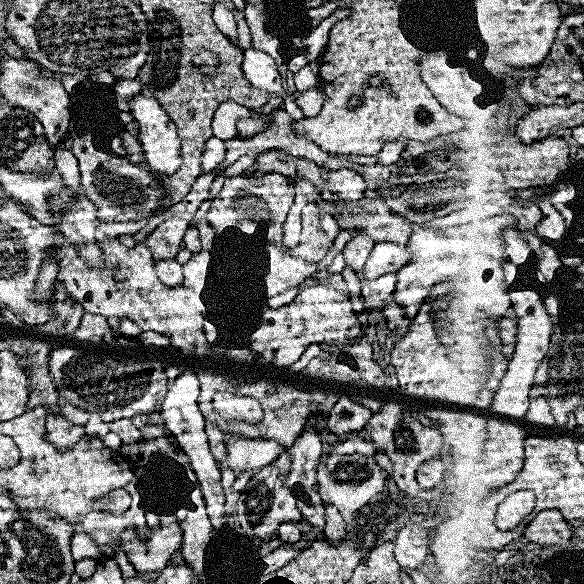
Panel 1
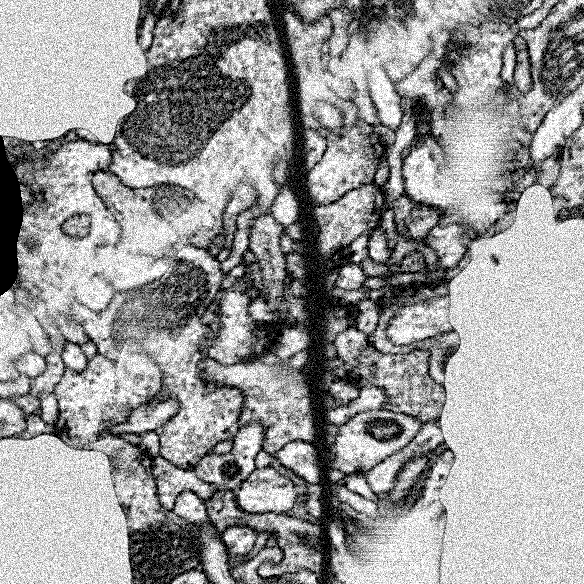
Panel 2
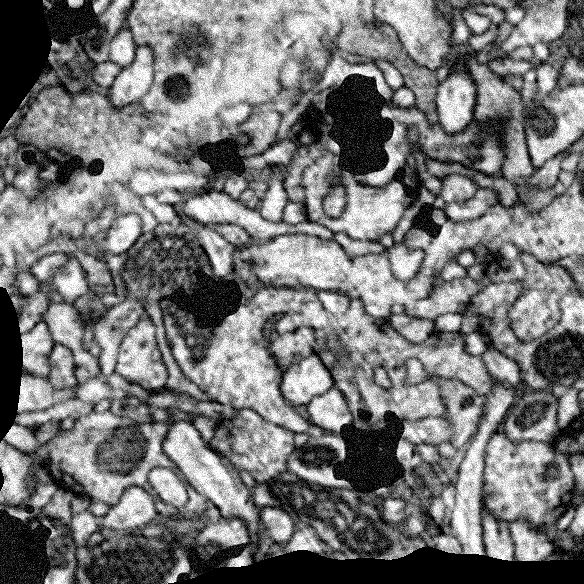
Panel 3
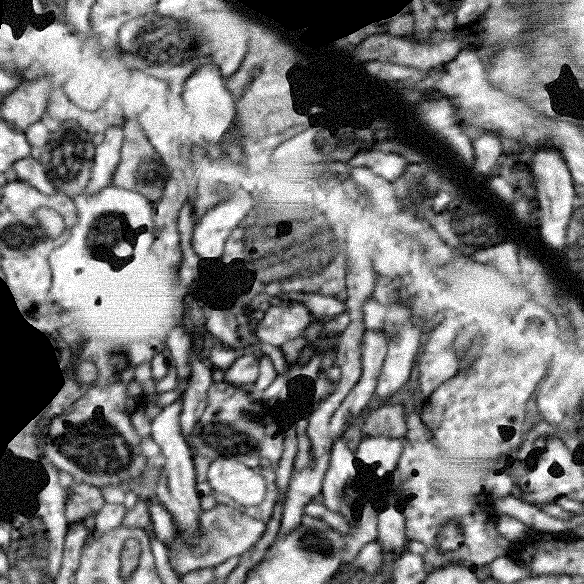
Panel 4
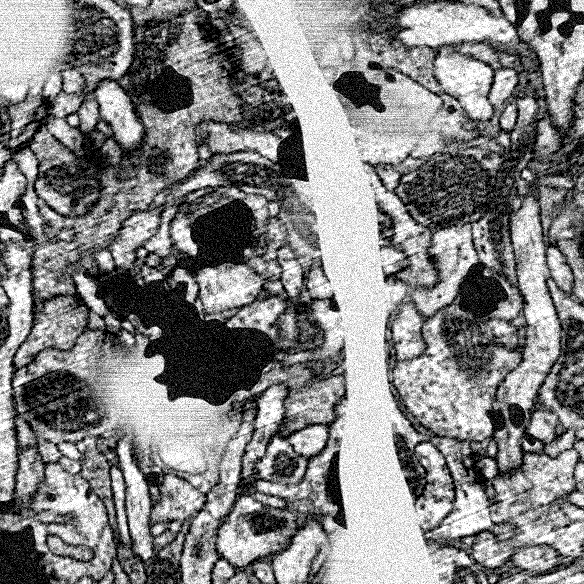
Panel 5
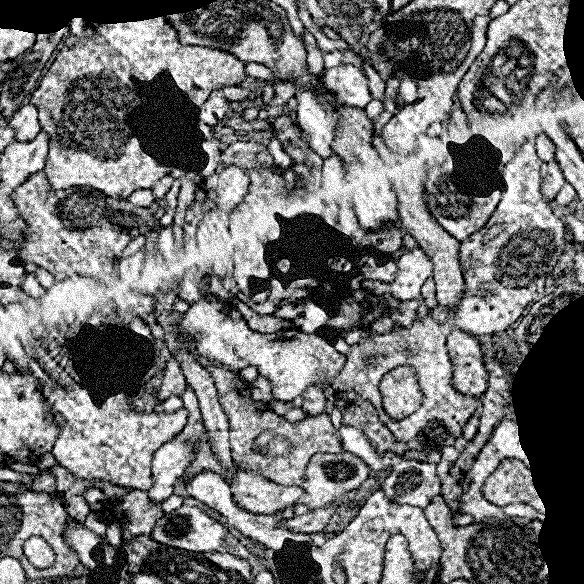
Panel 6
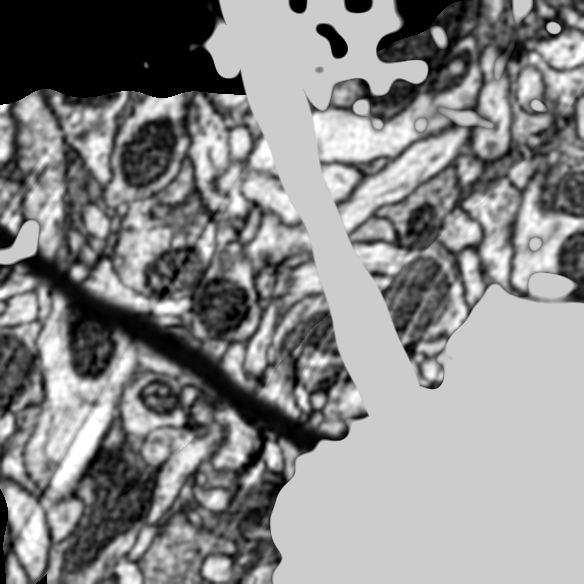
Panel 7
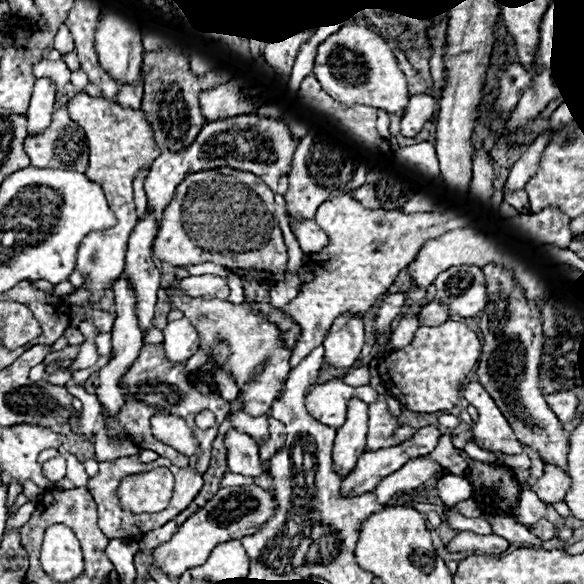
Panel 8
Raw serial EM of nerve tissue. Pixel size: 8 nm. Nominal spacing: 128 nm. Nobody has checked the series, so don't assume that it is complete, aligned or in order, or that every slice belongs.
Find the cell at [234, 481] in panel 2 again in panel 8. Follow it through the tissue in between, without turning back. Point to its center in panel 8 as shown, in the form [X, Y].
[328, 403]

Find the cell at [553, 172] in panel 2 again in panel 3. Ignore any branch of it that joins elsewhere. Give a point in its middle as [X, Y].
[556, 120]

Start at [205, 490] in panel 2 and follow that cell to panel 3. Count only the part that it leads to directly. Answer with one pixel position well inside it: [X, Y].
[204, 425]

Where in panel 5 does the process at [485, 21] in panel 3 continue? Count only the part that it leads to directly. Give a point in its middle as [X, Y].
[87, 114]

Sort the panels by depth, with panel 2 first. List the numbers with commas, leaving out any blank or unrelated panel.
2, 6, 3, 1, 5, 4, 8, 7

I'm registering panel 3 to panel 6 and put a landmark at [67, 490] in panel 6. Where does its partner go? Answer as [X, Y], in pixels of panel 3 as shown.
[194, 420]

